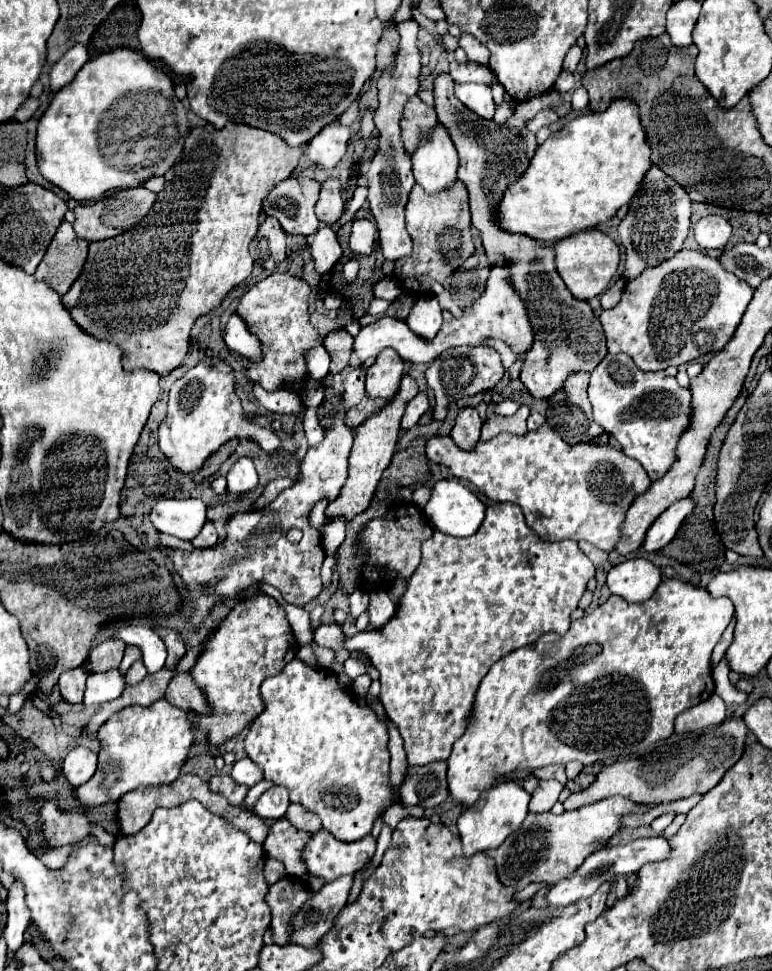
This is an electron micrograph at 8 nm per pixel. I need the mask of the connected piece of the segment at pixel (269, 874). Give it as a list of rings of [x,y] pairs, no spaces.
[[[268,859],[268,861],[266,861],[264,879],[266,879],[268,885],[274,885],[274,883],[280,881],[284,875],[286,875],[286,871],[284,871],[284,865],[282,865],[282,863],[276,863],[274,859]]]

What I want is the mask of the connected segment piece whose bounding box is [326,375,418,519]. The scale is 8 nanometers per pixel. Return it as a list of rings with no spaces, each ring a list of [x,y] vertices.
[[[404,375],[400,381],[400,389],[394,395],[394,399],[382,407],[378,413],[374,413],[372,417],[368,417],[364,423],[360,423],[354,429],[354,445],[352,445],[352,453],[350,453],[350,463],[348,463],[348,481],[344,483],[344,487],[340,489],[340,495],[328,505],[328,513],[326,515],[348,515],[348,519],[352,519],[354,515],[362,513],[364,509],[368,509],[376,485],[382,477],[382,471],[390,465],[390,459],[396,451],[396,441],[398,441],[398,431],[400,431],[400,421],[406,409],[406,403],[418,393],[418,385],[410,375]]]

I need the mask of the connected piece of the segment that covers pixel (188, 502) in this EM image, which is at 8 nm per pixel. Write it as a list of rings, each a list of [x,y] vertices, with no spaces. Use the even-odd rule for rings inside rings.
[[[160,499],[148,519],[160,533],[190,541],[206,523],[206,505],[200,499]]]

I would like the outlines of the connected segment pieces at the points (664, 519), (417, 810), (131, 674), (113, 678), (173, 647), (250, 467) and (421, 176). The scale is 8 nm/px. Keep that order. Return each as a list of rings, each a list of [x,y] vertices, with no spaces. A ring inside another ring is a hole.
[[[684,497],[680,501],[676,501],[674,505],[670,505],[648,529],[646,539],[644,539],[644,549],[646,551],[658,551],[664,545],[668,545],[672,541],[672,537],[676,535],[680,523],[684,521],[686,515],[690,515],[694,511],[696,503],[692,497]]]
[[[394,803],[392,807],[386,809],[386,813],[384,813],[384,823],[388,823],[388,825],[394,829],[396,823],[402,819],[402,815],[418,815],[418,817],[422,817],[422,815],[424,815],[424,807],[420,807],[420,805],[406,807],[406,805],[402,805],[402,803]]]
[[[136,661],[136,663],[130,665],[130,669],[128,669],[128,673],[126,673],[126,683],[128,683],[128,685],[138,685],[144,677],[146,677],[146,673],[144,673],[144,663],[142,663],[142,661]]]
[[[118,669],[90,673],[86,681],[84,705],[102,705],[106,701],[112,701],[122,693],[122,687],[126,687],[126,683]]]
[[[154,627],[154,631],[160,635],[160,639],[164,641],[166,649],[168,649],[166,667],[174,667],[180,661],[180,657],[186,653],[180,633],[176,629],[168,629],[168,627]]]
[[[240,457],[228,471],[228,489],[232,493],[248,493],[258,485],[258,473],[254,469],[254,463],[250,457]]]
[[[440,125],[434,127],[430,143],[422,143],[412,155],[412,171],[416,183],[428,195],[450,187],[456,181],[458,165],[458,153],[450,141],[450,135]]]

